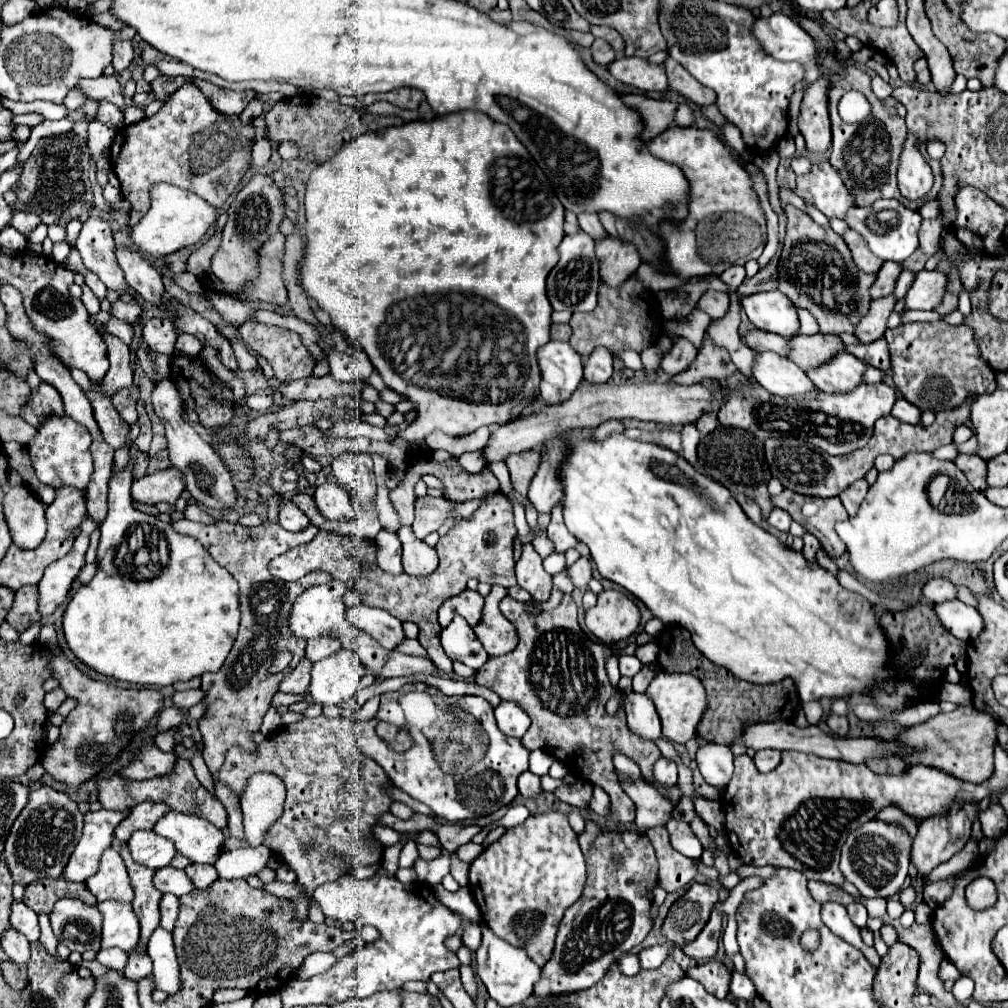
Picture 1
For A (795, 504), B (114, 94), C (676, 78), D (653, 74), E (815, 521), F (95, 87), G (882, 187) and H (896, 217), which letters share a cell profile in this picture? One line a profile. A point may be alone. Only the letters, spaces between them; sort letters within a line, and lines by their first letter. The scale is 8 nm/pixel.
A E
B F
C
D
G
H

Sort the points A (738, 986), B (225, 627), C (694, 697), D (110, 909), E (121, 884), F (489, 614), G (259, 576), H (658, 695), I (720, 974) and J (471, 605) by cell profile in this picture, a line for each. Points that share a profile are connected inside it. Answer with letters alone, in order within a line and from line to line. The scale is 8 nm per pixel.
A
B
C H
D
E
F
G
I
J

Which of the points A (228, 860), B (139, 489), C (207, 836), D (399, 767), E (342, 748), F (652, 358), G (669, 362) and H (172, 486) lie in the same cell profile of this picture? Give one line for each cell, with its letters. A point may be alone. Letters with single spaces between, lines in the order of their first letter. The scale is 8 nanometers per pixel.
A
B H
C
D
E
F
G

